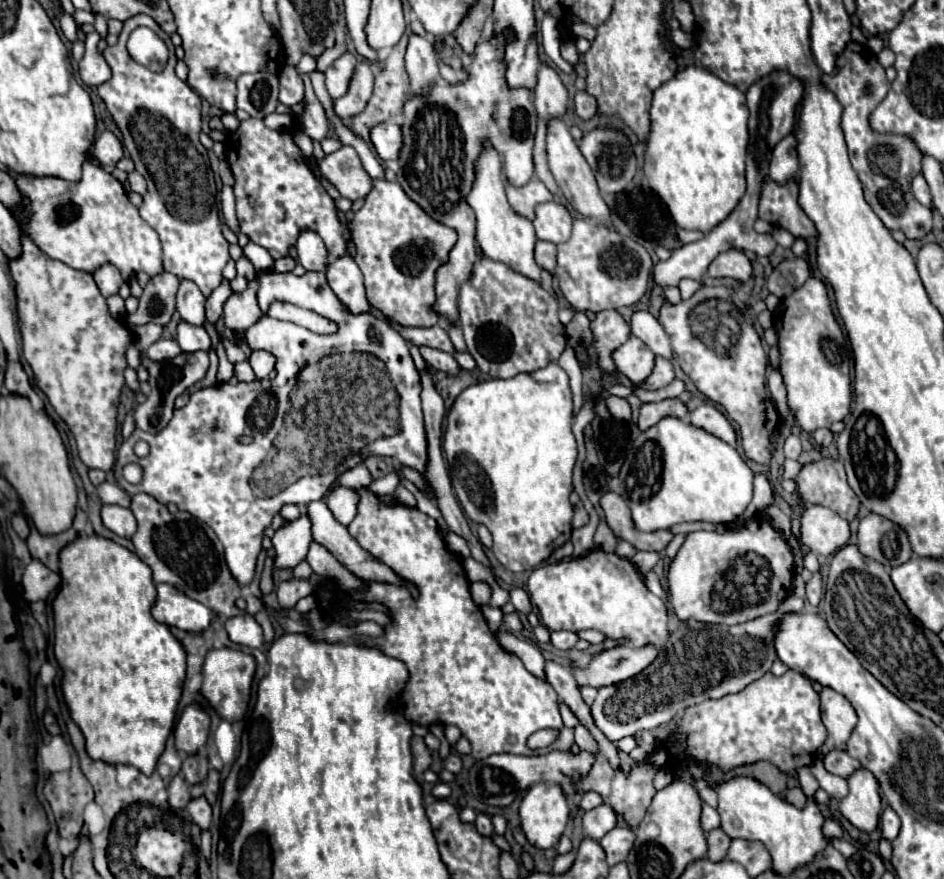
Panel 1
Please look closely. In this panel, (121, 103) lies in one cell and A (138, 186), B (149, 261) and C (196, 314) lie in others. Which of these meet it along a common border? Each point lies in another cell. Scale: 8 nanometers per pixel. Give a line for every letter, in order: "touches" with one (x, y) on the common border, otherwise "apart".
A: touches (145, 180)
B: touches (156, 234)
C: touches (196, 284)

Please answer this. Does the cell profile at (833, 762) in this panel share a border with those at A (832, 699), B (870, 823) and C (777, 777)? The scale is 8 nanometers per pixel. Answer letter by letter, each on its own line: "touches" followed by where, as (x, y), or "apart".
A: touches (831, 750)
B: touches (853, 772)
C: apart

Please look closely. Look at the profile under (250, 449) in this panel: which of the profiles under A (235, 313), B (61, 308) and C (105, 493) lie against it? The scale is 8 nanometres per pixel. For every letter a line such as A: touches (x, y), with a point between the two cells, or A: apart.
A: touches (258, 306)
B: touches (115, 460)
C: touches (122, 488)

